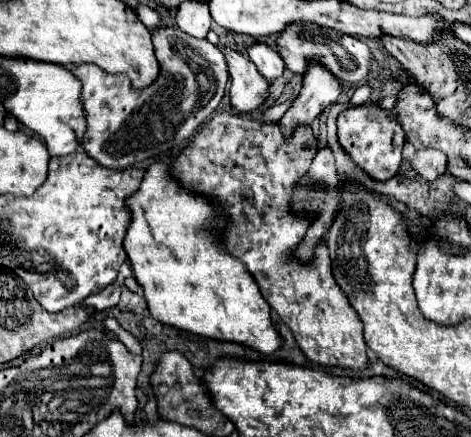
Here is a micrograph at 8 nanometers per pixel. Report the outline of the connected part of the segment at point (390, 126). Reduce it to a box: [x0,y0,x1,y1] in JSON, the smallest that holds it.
[337,104,405,180]

